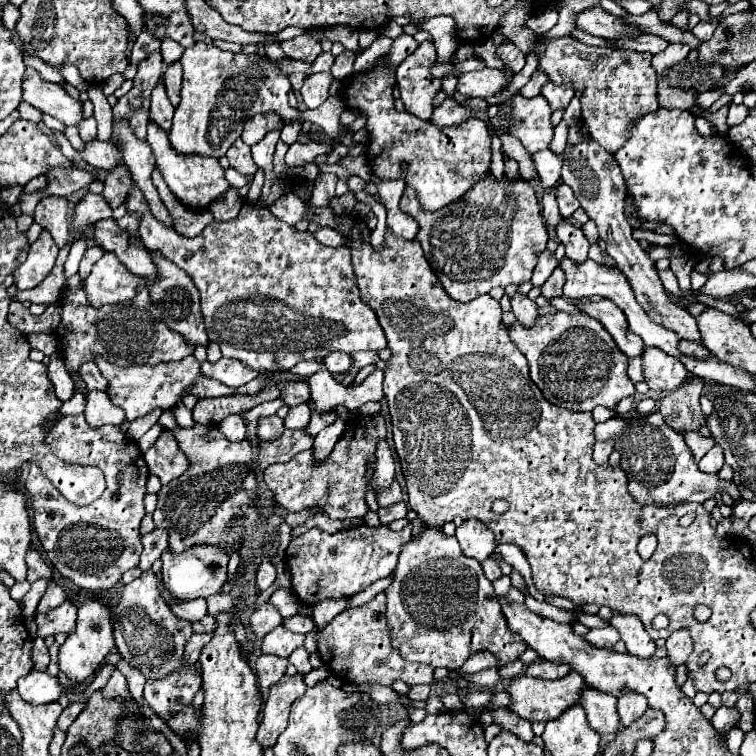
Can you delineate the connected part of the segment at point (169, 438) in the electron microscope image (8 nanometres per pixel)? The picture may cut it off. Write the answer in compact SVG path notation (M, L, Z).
M165 429L163 435L159 435L159 439L151 445L151 449L143 453L143 459L149 467L149 473L157 475L163 485L183 475L189 467L187 457L183 451L179 451L179 443L175 443L173 429Z

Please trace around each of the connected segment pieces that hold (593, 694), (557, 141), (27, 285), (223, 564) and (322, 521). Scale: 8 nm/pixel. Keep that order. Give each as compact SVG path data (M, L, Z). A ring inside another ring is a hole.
M587 687L581 695L581 707L587 713L589 725L599 735L615 735L621 727L619 713L615 711L615 697L597 689Z
M562 119L560 123L554 128L553 139L549 144L549 149L555 153L561 153L567 145L569 126Z
M43 229L39 239L31 245L27 261L21 267L17 267L13 273L15 287L19 291L37 287L51 273L51 269L57 261L57 253L59 253L59 247L55 245L51 233L47 229Z
M195 545L179 555L165 549L161 556L162 580L165 587L177 597L177 599L197 599L197 597L209 597L213 593L219 593L225 577L227 577L227 553L223 553L217 547L211 545Z
M320 513L309 518L303 525L292 529L291 538L297 537L313 527L319 527L327 533L335 533L341 529L357 527L363 524L363 519L345 519L345 520L332 520L328 515Z

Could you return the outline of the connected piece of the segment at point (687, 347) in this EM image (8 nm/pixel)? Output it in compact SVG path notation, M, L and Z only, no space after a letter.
M679 341L679 353L687 355L687 357L699 357L699 359L709 355L709 351L705 351L703 345L693 343L693 341Z

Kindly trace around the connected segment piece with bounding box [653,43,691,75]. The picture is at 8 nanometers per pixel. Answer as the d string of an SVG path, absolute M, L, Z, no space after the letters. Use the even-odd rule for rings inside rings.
M673 43L673 45L669 45L665 51L661 51L661 53L657 53L657 55L653 55L653 69L657 71L657 75L663 75L665 71L669 71L669 69L673 69L675 65L679 65L681 61L685 61L685 57L687 57L687 53L689 53L691 49L687 47L687 45L683 45L683 43Z

